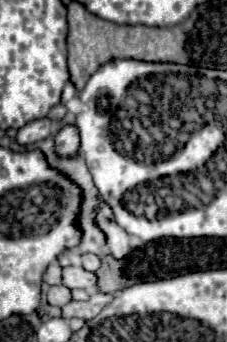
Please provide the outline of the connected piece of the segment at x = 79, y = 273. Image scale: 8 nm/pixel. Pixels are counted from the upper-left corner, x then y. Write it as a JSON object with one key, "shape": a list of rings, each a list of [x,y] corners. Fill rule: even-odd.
{"shape":[[[65,266],[63,268],[63,286],[93,290],[93,288],[97,288],[97,276],[93,272],[87,272],[81,266]]]}

